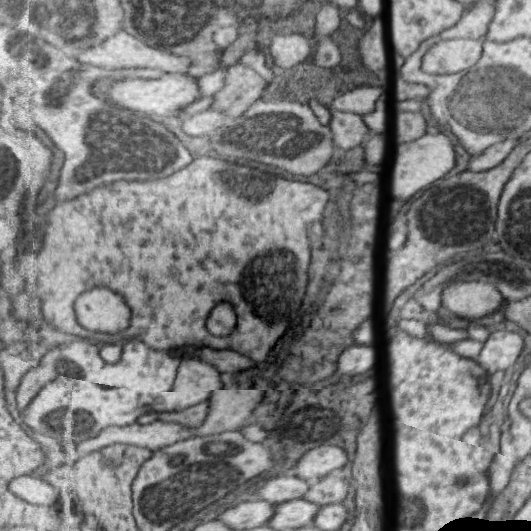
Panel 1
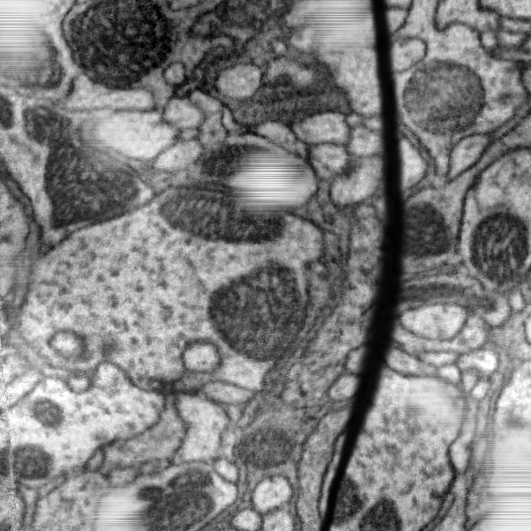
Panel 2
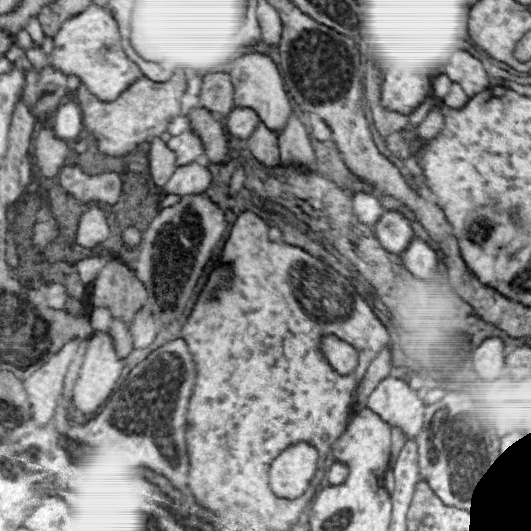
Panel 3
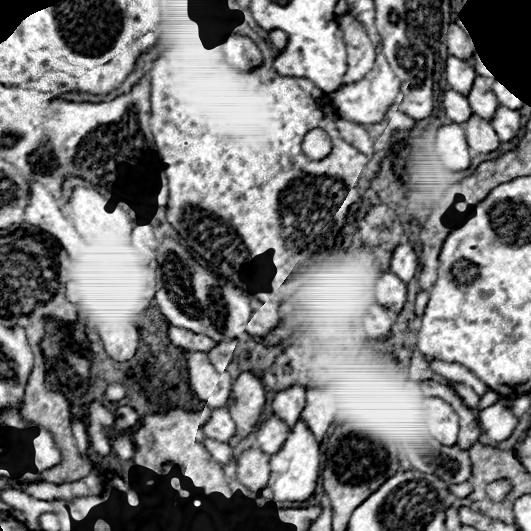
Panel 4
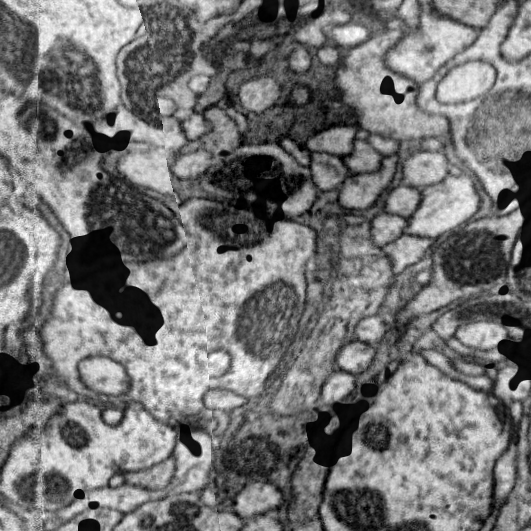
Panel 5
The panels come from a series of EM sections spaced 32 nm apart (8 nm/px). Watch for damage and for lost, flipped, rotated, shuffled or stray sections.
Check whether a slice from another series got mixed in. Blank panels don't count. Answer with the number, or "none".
none

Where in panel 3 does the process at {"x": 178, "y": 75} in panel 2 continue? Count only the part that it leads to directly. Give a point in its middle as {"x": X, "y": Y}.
{"x": 58, "y": 296}

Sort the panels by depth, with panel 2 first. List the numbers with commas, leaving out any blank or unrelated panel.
2, 4, 5, 1, 3

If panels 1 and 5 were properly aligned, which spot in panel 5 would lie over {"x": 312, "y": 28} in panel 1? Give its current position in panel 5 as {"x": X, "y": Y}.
{"x": 279, "y": 72}

